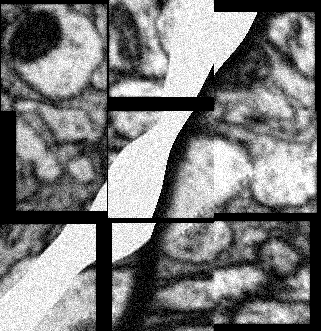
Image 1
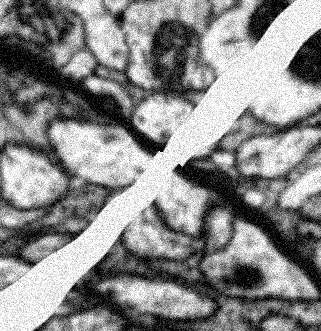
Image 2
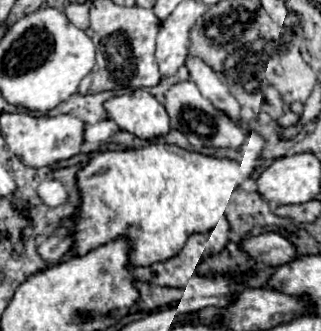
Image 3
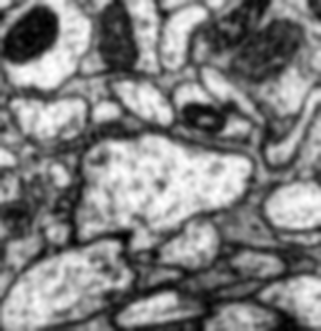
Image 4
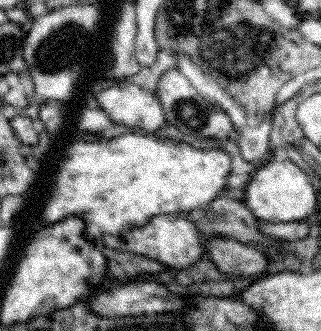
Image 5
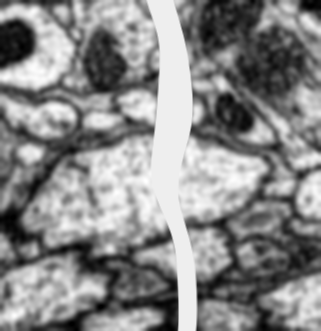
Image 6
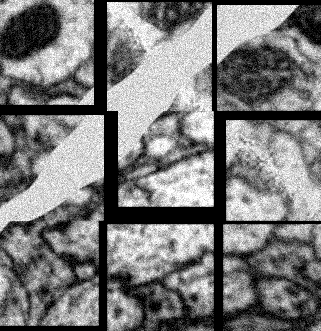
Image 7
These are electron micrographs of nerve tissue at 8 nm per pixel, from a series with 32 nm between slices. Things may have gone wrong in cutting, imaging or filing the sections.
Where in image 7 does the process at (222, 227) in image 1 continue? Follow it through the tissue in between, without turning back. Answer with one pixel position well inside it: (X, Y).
(207, 289)

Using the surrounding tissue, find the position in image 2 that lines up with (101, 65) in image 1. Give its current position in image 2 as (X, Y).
(202, 64)

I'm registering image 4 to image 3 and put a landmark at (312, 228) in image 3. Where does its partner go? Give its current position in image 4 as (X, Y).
(316, 251)

